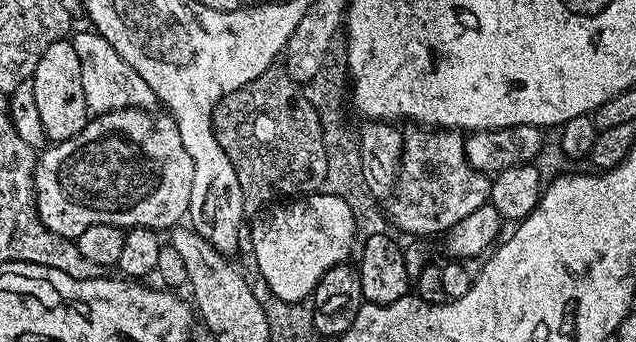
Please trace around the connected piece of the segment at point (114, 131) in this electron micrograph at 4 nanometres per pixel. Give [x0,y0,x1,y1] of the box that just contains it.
[34,110,192,240]

